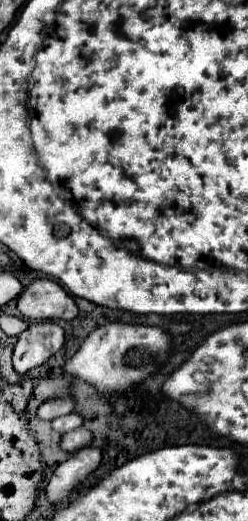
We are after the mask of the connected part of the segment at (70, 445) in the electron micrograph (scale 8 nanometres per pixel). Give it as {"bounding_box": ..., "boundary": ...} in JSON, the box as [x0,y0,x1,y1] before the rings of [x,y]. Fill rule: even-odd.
{"bounding_box":[62,427,92,453],"boundary":[[[86,427],[74,429],[74,431],[70,431],[62,437],[62,449],[66,453],[74,453],[74,451],[78,451],[78,449],[90,445],[90,443],[92,443],[92,433]]]}

